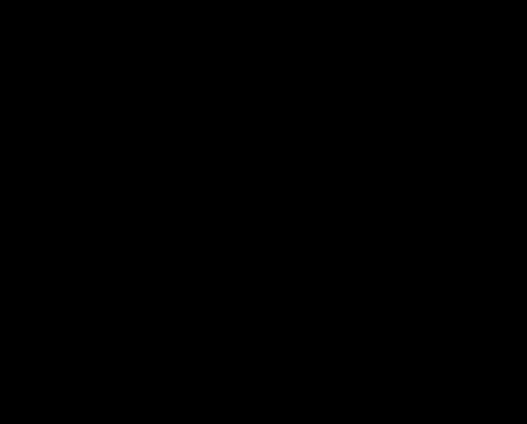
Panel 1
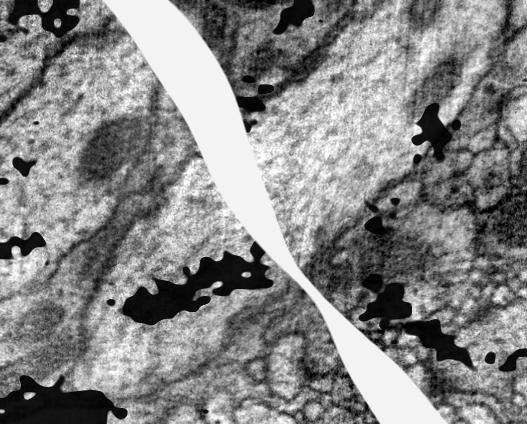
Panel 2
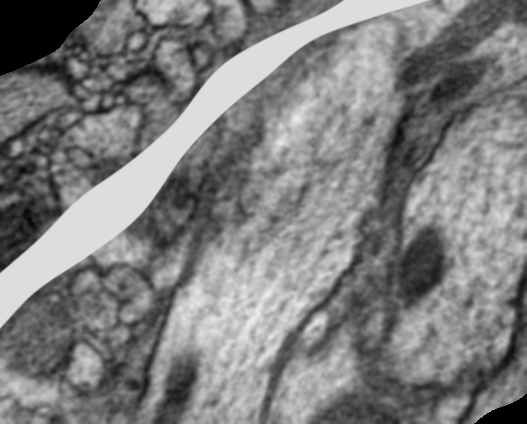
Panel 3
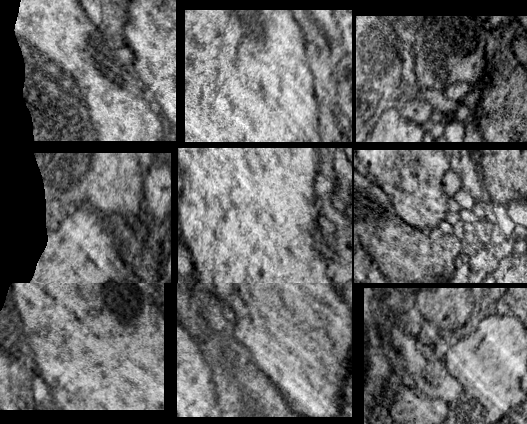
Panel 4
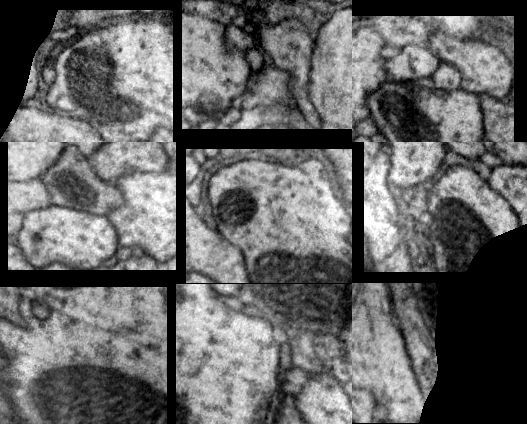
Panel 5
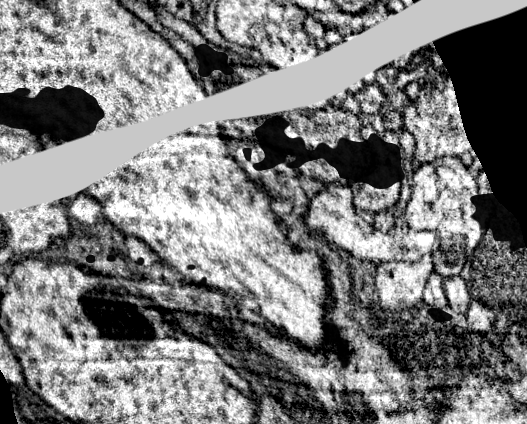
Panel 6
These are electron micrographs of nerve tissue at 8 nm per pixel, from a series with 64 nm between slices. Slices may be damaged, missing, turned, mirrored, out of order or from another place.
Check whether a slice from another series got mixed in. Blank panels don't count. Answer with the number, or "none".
5

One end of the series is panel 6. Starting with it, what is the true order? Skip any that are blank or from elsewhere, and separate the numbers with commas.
6, 4, 3, 2

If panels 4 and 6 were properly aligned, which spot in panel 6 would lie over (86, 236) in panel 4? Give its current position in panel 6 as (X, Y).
(43, 279)

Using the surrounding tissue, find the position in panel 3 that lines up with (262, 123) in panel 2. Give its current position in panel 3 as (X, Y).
(320, 282)

